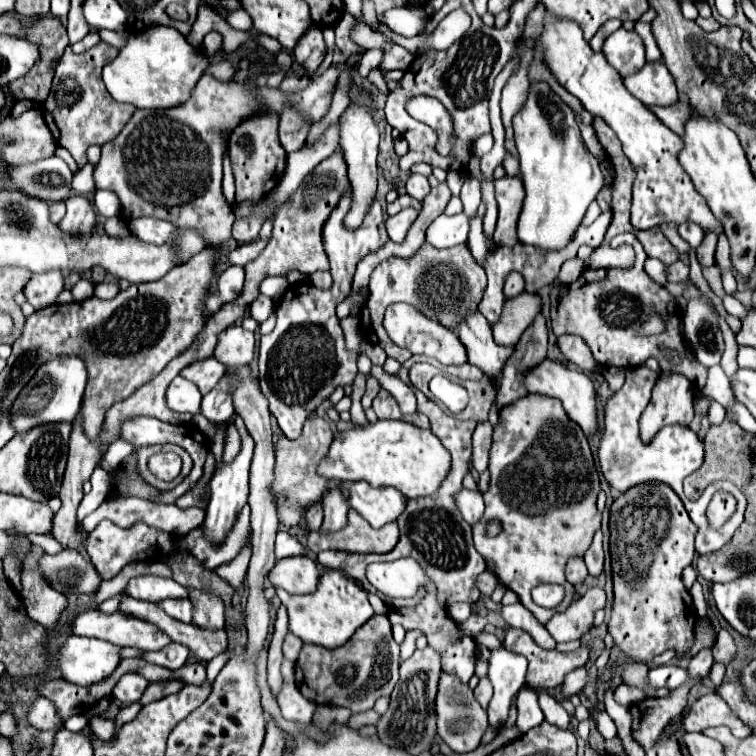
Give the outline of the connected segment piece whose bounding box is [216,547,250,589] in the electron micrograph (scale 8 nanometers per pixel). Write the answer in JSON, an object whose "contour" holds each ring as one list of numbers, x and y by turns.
{"contour":[[250,547,248,549,242,549,242,553,234,561,230,561,226,565,220,565,216,569,216,573,222,579,226,579,234,589,238,589,244,583,244,575,246,575,246,569,248,569,248,561,250,561]]}

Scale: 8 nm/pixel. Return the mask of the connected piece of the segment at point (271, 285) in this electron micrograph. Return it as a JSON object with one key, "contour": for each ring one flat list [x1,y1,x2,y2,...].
{"contour":[[268,277,260,285,260,293,268,295,268,297,274,297,274,295,278,297,278,295,282,295,286,291,286,287,288,287,286,277]]}

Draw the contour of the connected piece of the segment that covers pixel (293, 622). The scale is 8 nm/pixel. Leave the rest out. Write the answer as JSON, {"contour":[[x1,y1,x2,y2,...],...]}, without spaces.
{"contour":[[326,571,318,583,318,591,312,595,292,595,280,587,276,588,280,601,288,609,290,631,300,637,304,643,322,645,326,649,336,649,344,645,352,633,364,625,374,615,372,605,368,603,366,591,352,579,344,577,340,571]]}

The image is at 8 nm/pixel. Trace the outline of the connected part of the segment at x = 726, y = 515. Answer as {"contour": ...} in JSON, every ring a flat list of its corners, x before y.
{"contour":[[725,491,717,492,710,501,706,516,713,528,719,528,732,516,734,511,734,497]]}

